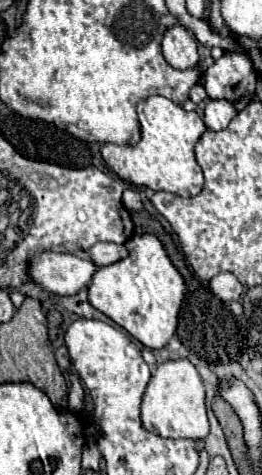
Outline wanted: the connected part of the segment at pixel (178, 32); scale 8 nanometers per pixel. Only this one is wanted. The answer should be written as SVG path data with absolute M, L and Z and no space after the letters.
M182 25L168 29L162 39L162 53L174 69L192 69L200 61L198 43Z

